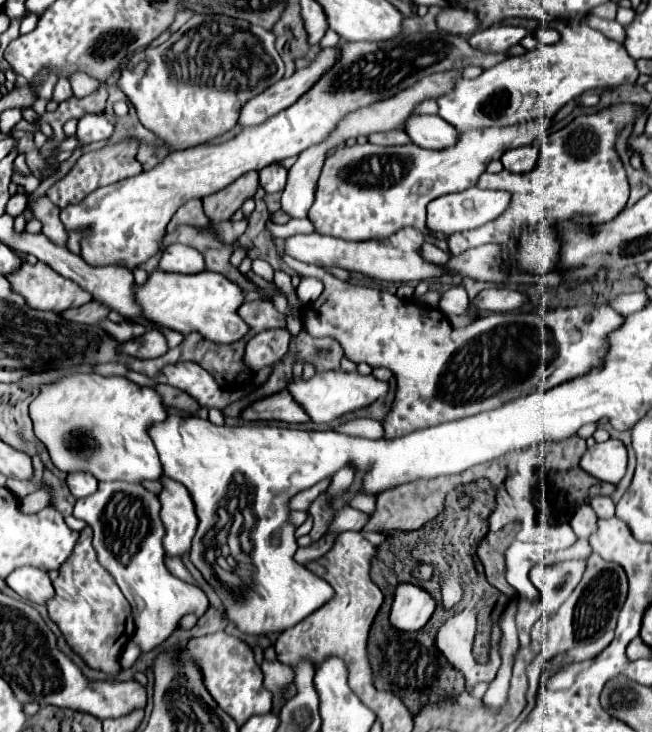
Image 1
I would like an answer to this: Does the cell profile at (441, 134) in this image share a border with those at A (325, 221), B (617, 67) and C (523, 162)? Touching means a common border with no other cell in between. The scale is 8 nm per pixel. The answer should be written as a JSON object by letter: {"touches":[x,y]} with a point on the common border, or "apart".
{"A":{"touches":[435,148]},"B":{"touches":[447,122]},"C":"apart"}

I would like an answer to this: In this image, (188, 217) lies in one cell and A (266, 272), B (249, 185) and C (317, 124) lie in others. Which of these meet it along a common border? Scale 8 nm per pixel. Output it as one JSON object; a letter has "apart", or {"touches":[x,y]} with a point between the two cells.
{"A":"apart","B":{"touches":[205,212]},"C":{"touches":[178,209]}}

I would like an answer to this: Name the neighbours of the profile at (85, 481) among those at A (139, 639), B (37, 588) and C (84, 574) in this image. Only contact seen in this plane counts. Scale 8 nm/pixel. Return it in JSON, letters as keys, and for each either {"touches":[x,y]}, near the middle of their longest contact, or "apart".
{"A":{"touches":[90,494]},"B":"apart","C":"apart"}

